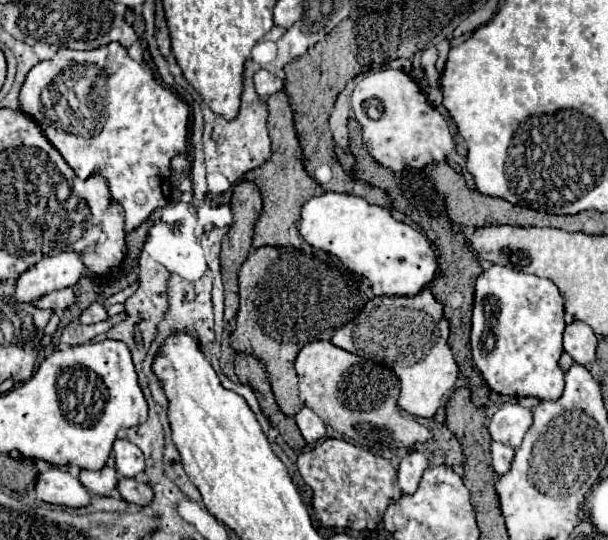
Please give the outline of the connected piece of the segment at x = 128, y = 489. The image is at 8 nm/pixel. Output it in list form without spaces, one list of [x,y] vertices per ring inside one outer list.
[[[120,478],[118,480],[118,492],[126,502],[138,504],[138,506],[148,504],[154,496],[154,492],[148,484],[136,484],[134,478]]]

